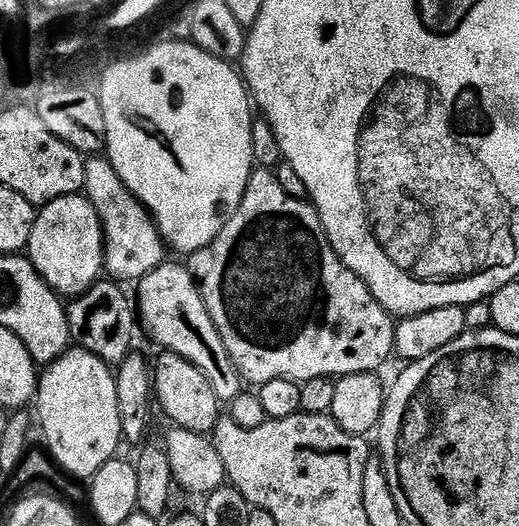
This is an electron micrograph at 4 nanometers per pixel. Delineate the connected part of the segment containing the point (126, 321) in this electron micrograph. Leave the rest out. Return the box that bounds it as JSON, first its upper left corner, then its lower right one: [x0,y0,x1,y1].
[66,279,138,366]

